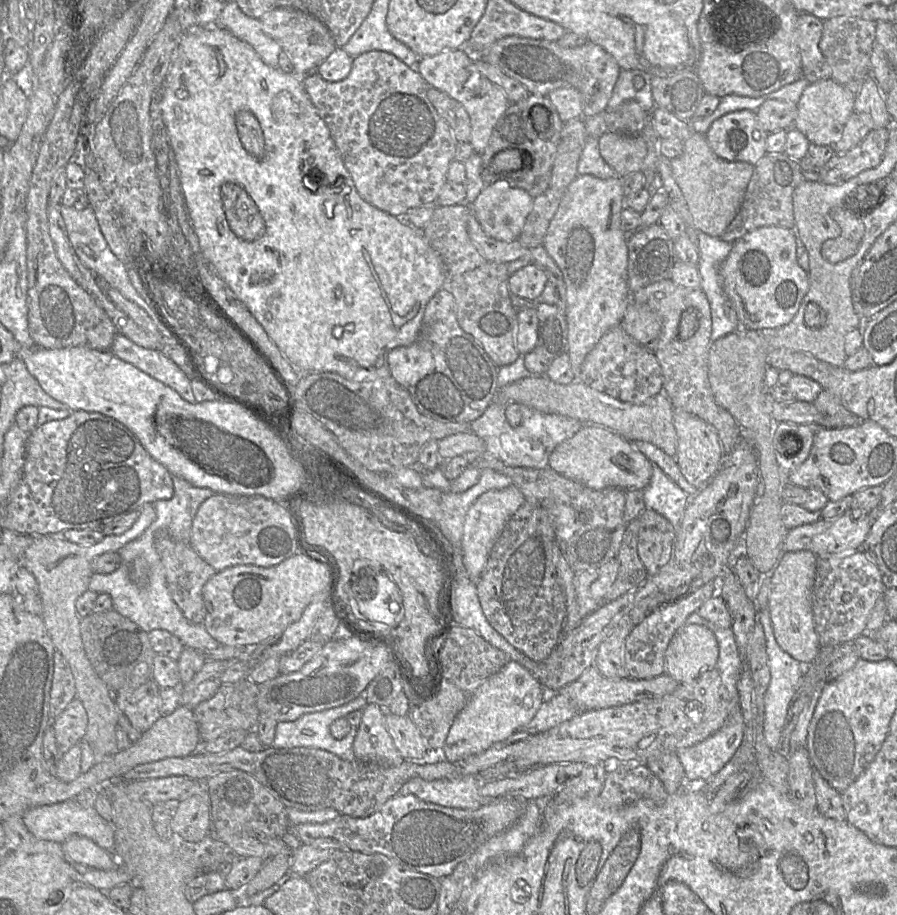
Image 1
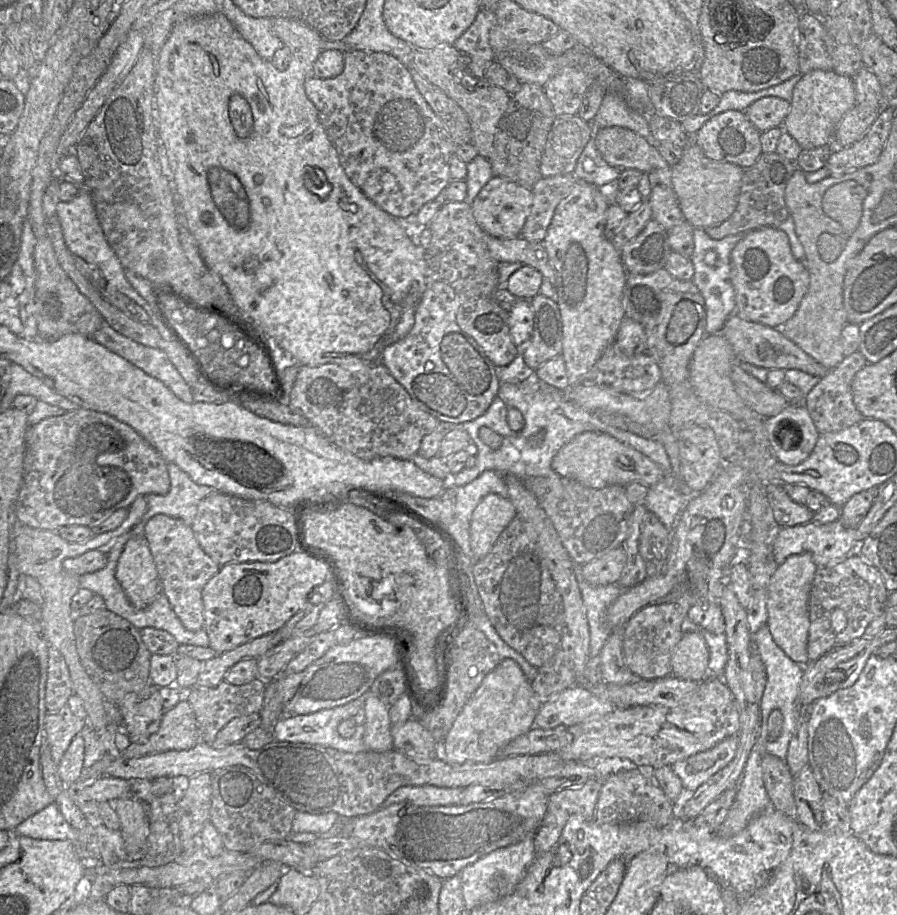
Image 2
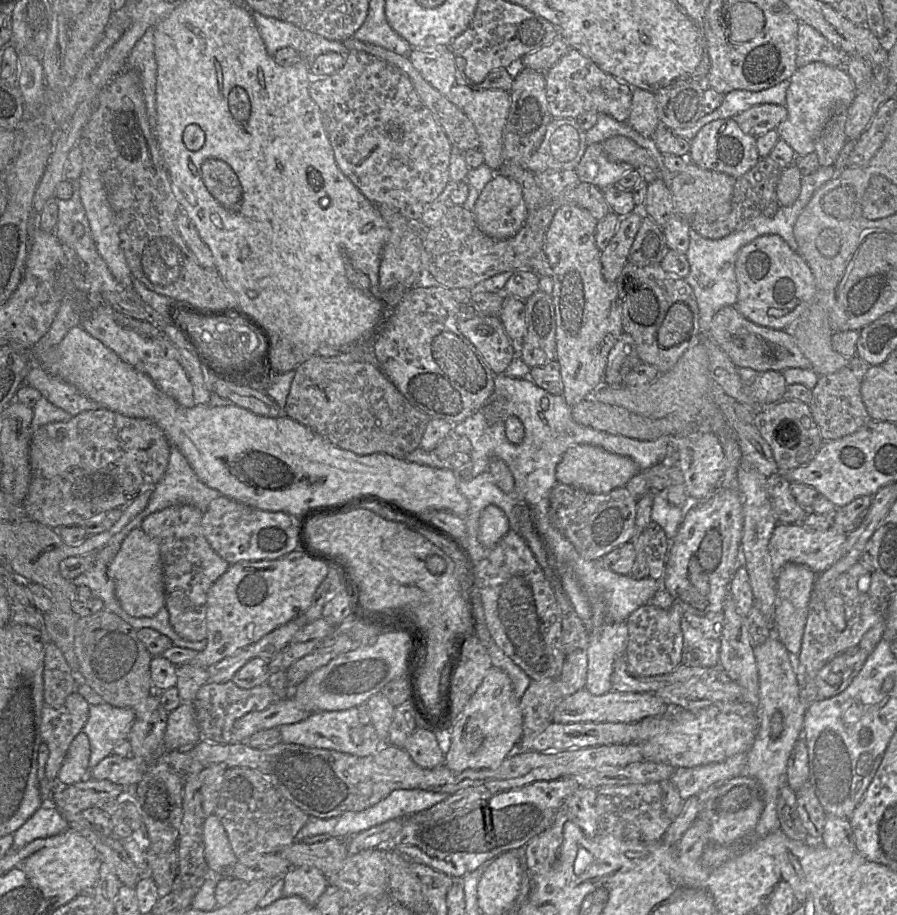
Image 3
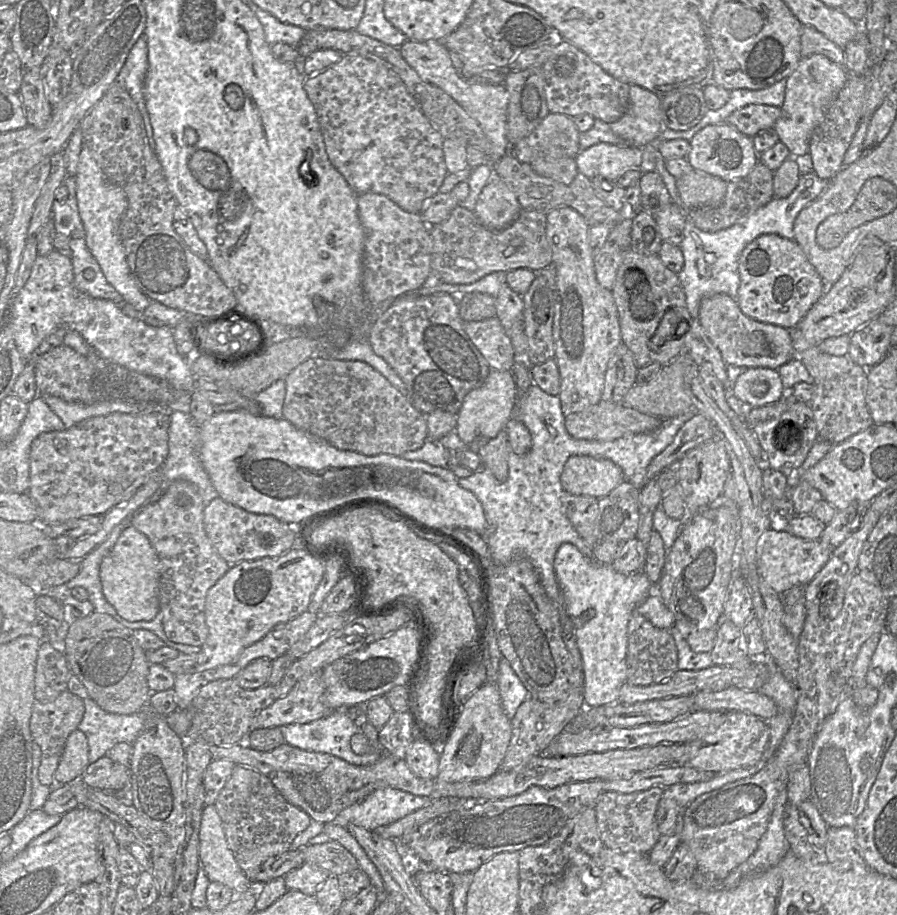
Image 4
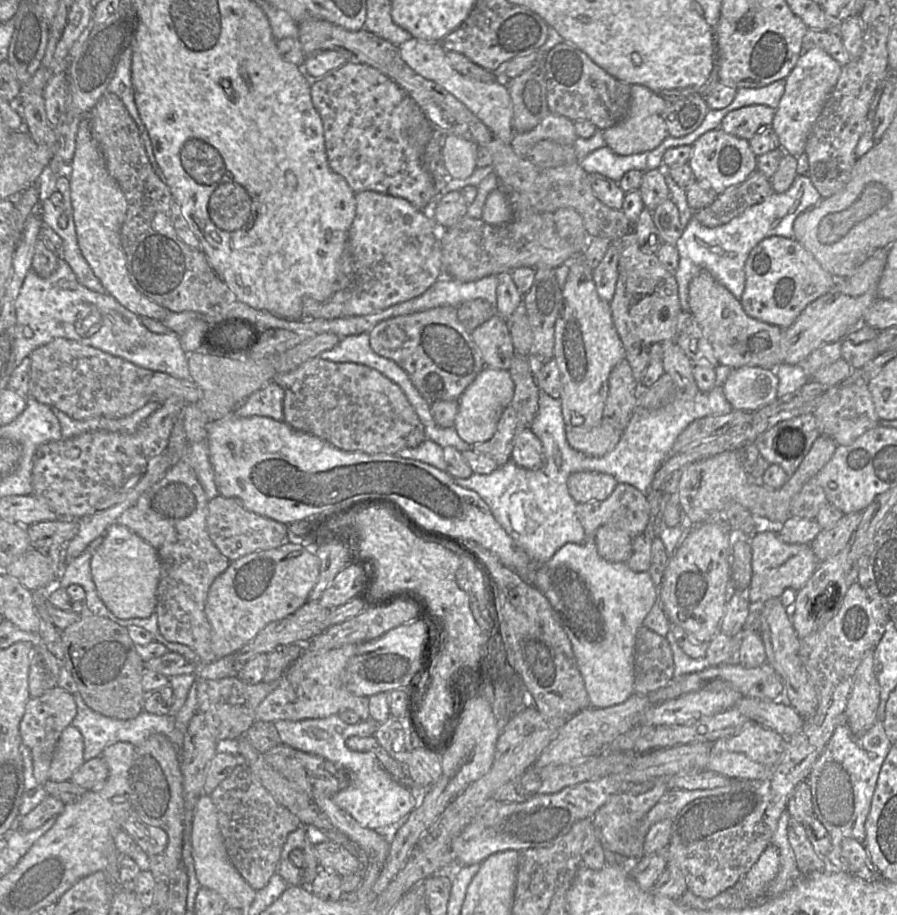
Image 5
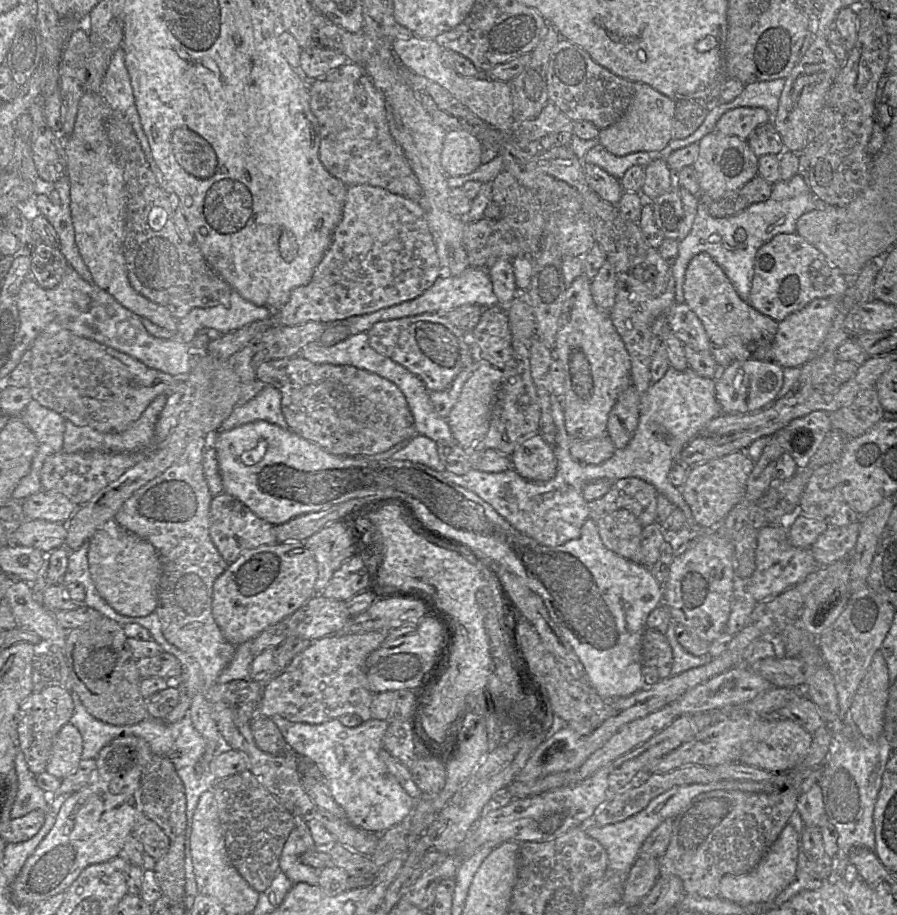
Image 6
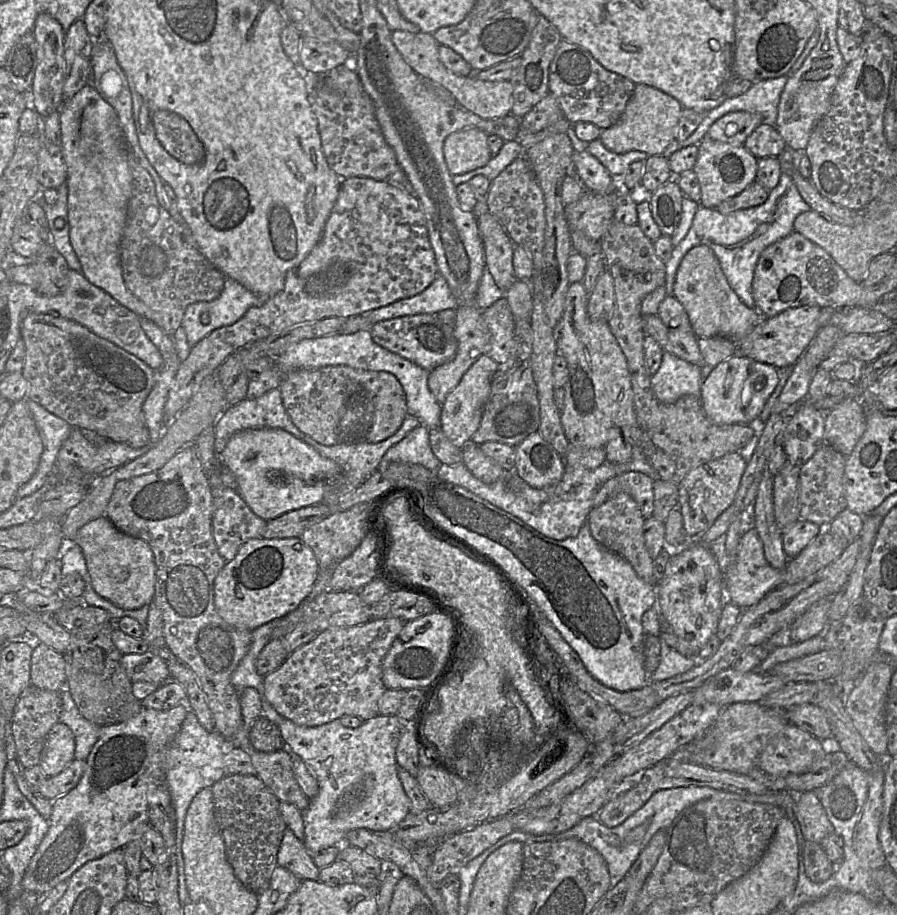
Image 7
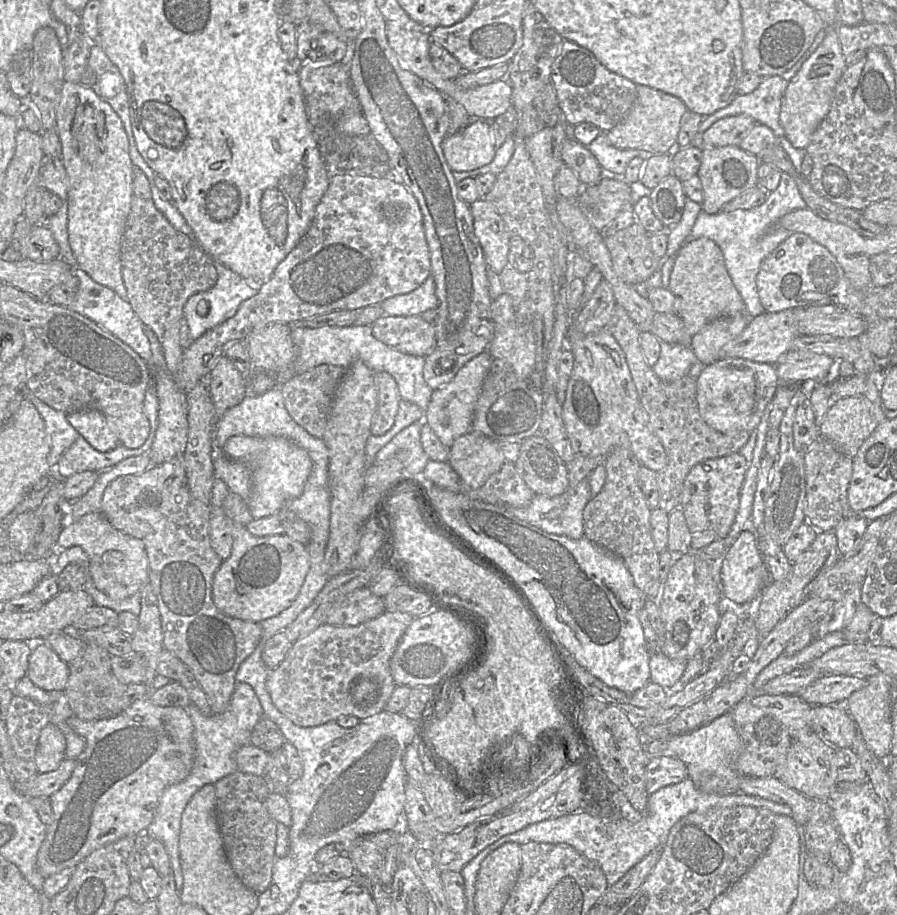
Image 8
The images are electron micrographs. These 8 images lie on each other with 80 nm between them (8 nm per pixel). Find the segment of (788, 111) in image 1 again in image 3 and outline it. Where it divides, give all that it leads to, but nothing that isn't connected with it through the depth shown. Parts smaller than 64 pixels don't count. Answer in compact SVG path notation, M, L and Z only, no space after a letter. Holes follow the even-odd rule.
M759 104L741 112L734 120L745 134L758 137L776 129L786 117L787 109L783 105Z

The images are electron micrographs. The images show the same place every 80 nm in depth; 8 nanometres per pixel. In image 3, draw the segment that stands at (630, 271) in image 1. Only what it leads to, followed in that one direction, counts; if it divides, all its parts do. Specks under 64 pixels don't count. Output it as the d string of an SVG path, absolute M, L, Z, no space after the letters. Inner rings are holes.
M643 214L629 251L628 261L641 267L660 264L667 250L662 228L650 217Z

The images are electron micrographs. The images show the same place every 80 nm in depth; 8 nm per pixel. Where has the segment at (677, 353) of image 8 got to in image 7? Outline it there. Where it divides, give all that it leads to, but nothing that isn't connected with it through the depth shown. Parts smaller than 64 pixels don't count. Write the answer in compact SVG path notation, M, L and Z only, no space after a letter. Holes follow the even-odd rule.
M664 350L661 365L652 375L651 386L660 402L673 404L686 395L700 398L703 380L704 377L698 365Z

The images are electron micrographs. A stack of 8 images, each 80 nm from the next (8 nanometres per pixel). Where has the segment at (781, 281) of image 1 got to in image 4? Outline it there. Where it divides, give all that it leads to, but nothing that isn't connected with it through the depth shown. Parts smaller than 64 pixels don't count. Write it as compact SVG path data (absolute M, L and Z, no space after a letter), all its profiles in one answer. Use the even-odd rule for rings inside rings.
M764 234L750 242L739 256L738 304L742 312L762 323L793 330L818 302L827 285L794 240Z

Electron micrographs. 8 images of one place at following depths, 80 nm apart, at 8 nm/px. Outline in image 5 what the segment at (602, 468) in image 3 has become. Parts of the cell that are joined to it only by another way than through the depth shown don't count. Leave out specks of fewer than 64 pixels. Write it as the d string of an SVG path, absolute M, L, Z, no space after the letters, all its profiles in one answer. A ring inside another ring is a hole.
M592 471L572 473L567 480L568 491L577 503L605 500L617 484L612 475Z

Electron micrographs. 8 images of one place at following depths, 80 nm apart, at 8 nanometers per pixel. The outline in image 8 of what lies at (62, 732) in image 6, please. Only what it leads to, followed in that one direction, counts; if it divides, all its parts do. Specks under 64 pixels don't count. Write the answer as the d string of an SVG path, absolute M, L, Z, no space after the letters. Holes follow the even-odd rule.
M48 723L42 730L34 761L40 773L56 770L66 758L66 738L62 731L54 724Z

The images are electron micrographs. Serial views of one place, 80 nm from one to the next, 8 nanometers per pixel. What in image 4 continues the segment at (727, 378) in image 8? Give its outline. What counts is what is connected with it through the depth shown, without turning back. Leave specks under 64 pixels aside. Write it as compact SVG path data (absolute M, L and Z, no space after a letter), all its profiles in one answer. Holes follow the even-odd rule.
M764 368L746 369L730 390L749 408L775 404L788 395L778 371Z

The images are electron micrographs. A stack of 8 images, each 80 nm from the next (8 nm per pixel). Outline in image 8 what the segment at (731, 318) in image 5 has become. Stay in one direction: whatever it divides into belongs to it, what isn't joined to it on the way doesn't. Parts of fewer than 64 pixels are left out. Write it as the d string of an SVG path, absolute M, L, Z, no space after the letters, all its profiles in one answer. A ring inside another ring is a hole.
M706 237L684 242L678 249L668 289L676 299L675 312L691 336L717 317L747 314L743 299L727 272L720 248Z

